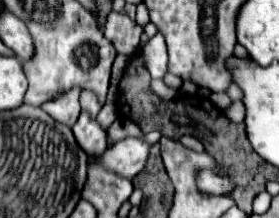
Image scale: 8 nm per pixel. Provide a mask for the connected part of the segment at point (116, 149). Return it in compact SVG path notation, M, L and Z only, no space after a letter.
M128 137L106 149L102 161L106 161L106 165L110 165L110 169L120 173L122 177L134 179L138 173L144 171L150 155L150 147L152 143L148 143L146 139Z

